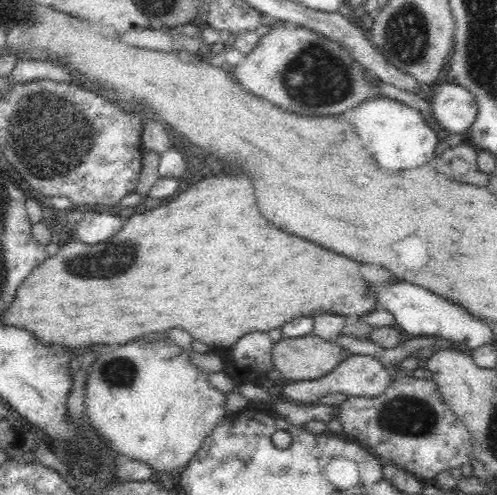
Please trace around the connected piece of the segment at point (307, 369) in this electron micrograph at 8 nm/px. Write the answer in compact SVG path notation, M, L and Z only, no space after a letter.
M312 333L303 337L282 338L275 342L272 350L272 363L287 382L294 382L322 378L336 369L338 363L348 356L350 353L340 347L335 340L325 341Z

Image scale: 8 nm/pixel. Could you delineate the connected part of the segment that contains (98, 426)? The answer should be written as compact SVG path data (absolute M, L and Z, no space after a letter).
M170 340L158 342L158 354L152 352L150 342L128 342L124 346L102 352L100 358L92 364L86 384L84 404L85 416L92 429L102 436L110 449L116 450L122 457L128 457L150 466L152 472L164 474L172 468L184 468L190 458L200 450L204 438L216 428L216 424L227 415L227 393L213 386L208 372L199 370L190 362L189 351L180 348Z

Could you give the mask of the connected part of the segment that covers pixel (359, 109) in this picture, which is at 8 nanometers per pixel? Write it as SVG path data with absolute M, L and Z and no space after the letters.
M376 96L365 100L353 110L355 133L364 142L364 148L382 168L392 172L415 169L424 163L432 162L434 148L438 144L436 133L428 127L422 113L398 99Z

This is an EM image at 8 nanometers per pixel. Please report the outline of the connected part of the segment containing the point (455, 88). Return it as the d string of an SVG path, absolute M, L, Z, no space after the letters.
M444 79L434 86L434 96L429 103L443 130L463 137L474 124L479 109L476 97L468 89Z

